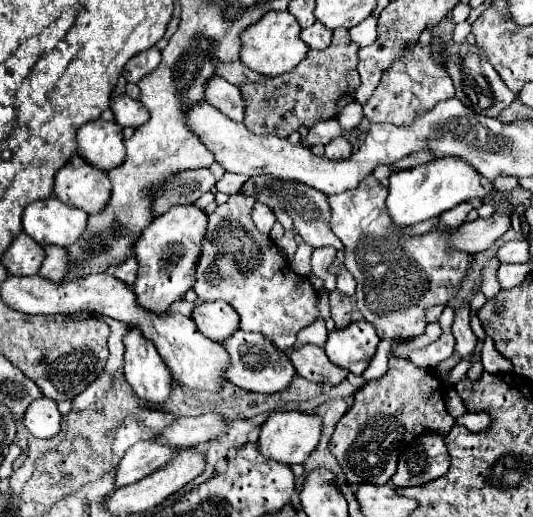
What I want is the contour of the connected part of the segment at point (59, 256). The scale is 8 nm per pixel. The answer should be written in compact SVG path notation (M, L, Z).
M45 245L45 261L41 263L39 277L47 277L49 281L61 281L67 273L67 251L57 245Z

